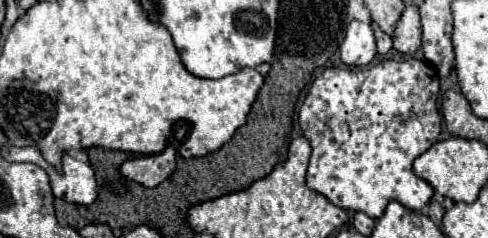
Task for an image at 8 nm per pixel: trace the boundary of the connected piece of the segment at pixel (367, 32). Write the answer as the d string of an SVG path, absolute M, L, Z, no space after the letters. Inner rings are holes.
M353 19L339 51L341 51L341 61L345 65L351 65L351 67L369 65L377 53L371 25Z

